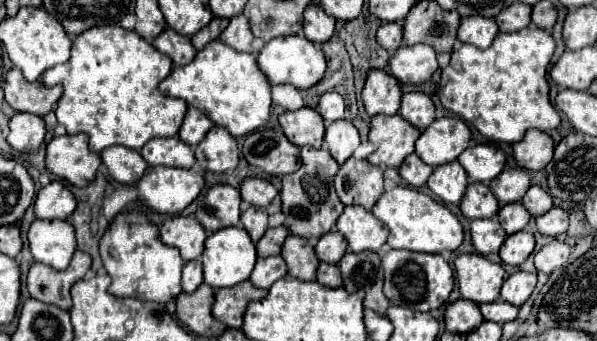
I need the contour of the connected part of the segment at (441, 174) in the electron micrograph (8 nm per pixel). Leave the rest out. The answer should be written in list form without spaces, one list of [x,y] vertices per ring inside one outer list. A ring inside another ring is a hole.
[[[456,160],[438,166],[428,178],[428,188],[446,204],[458,204],[466,192],[466,186],[468,176]]]

